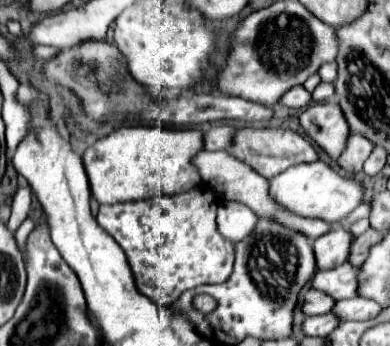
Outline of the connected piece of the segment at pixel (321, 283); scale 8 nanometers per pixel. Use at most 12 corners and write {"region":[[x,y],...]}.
{"region":[[344,263],[318,271],[312,287],[334,299],[358,295],[360,269]]}

